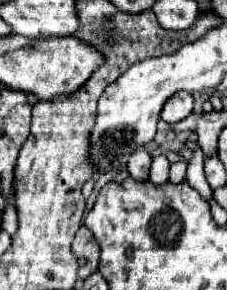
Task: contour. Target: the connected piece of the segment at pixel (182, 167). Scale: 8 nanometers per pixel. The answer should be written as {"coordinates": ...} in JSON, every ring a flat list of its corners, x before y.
{"coordinates":[[175,162,175,164,171,164,169,182,173,182,173,184,183,182,183,180,185,180,185,170,187,170,187,164,185,164,185,162]]}

